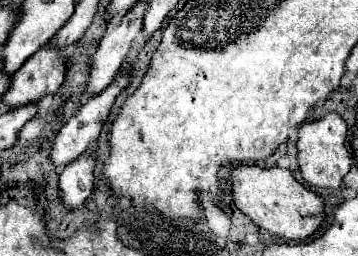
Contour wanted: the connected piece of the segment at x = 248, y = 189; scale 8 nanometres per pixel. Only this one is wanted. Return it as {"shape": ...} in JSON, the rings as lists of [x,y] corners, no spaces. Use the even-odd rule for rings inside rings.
{"shape":[[[238,166],[232,176],[232,192],[234,204],[246,216],[250,216],[260,228],[268,230],[274,236],[286,240],[308,240],[318,232],[326,214],[324,214],[324,198],[316,192],[304,188],[292,170],[274,166],[274,168],[260,168],[260,166]]]}

